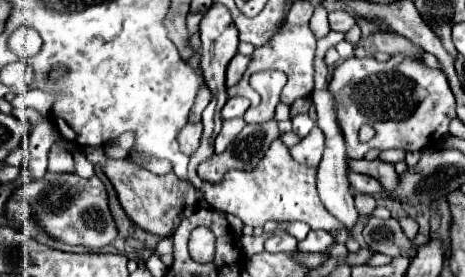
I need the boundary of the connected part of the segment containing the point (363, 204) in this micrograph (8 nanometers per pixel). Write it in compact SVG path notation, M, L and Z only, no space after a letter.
M355 195L355 207L361 217L371 217L375 209L375 199L371 195Z

